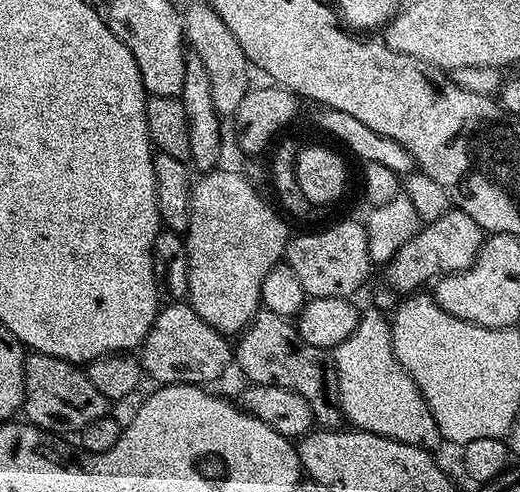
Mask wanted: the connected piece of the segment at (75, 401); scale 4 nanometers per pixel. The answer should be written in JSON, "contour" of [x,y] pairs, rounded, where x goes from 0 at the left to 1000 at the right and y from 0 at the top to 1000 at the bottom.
{"contour":[[[60,715],[44,732],[44,823],[40,841],[60,864],[108,886],[142,884],[163,862],[208,848],[210,813],[179,789],[165,750],[110,724]]]}

